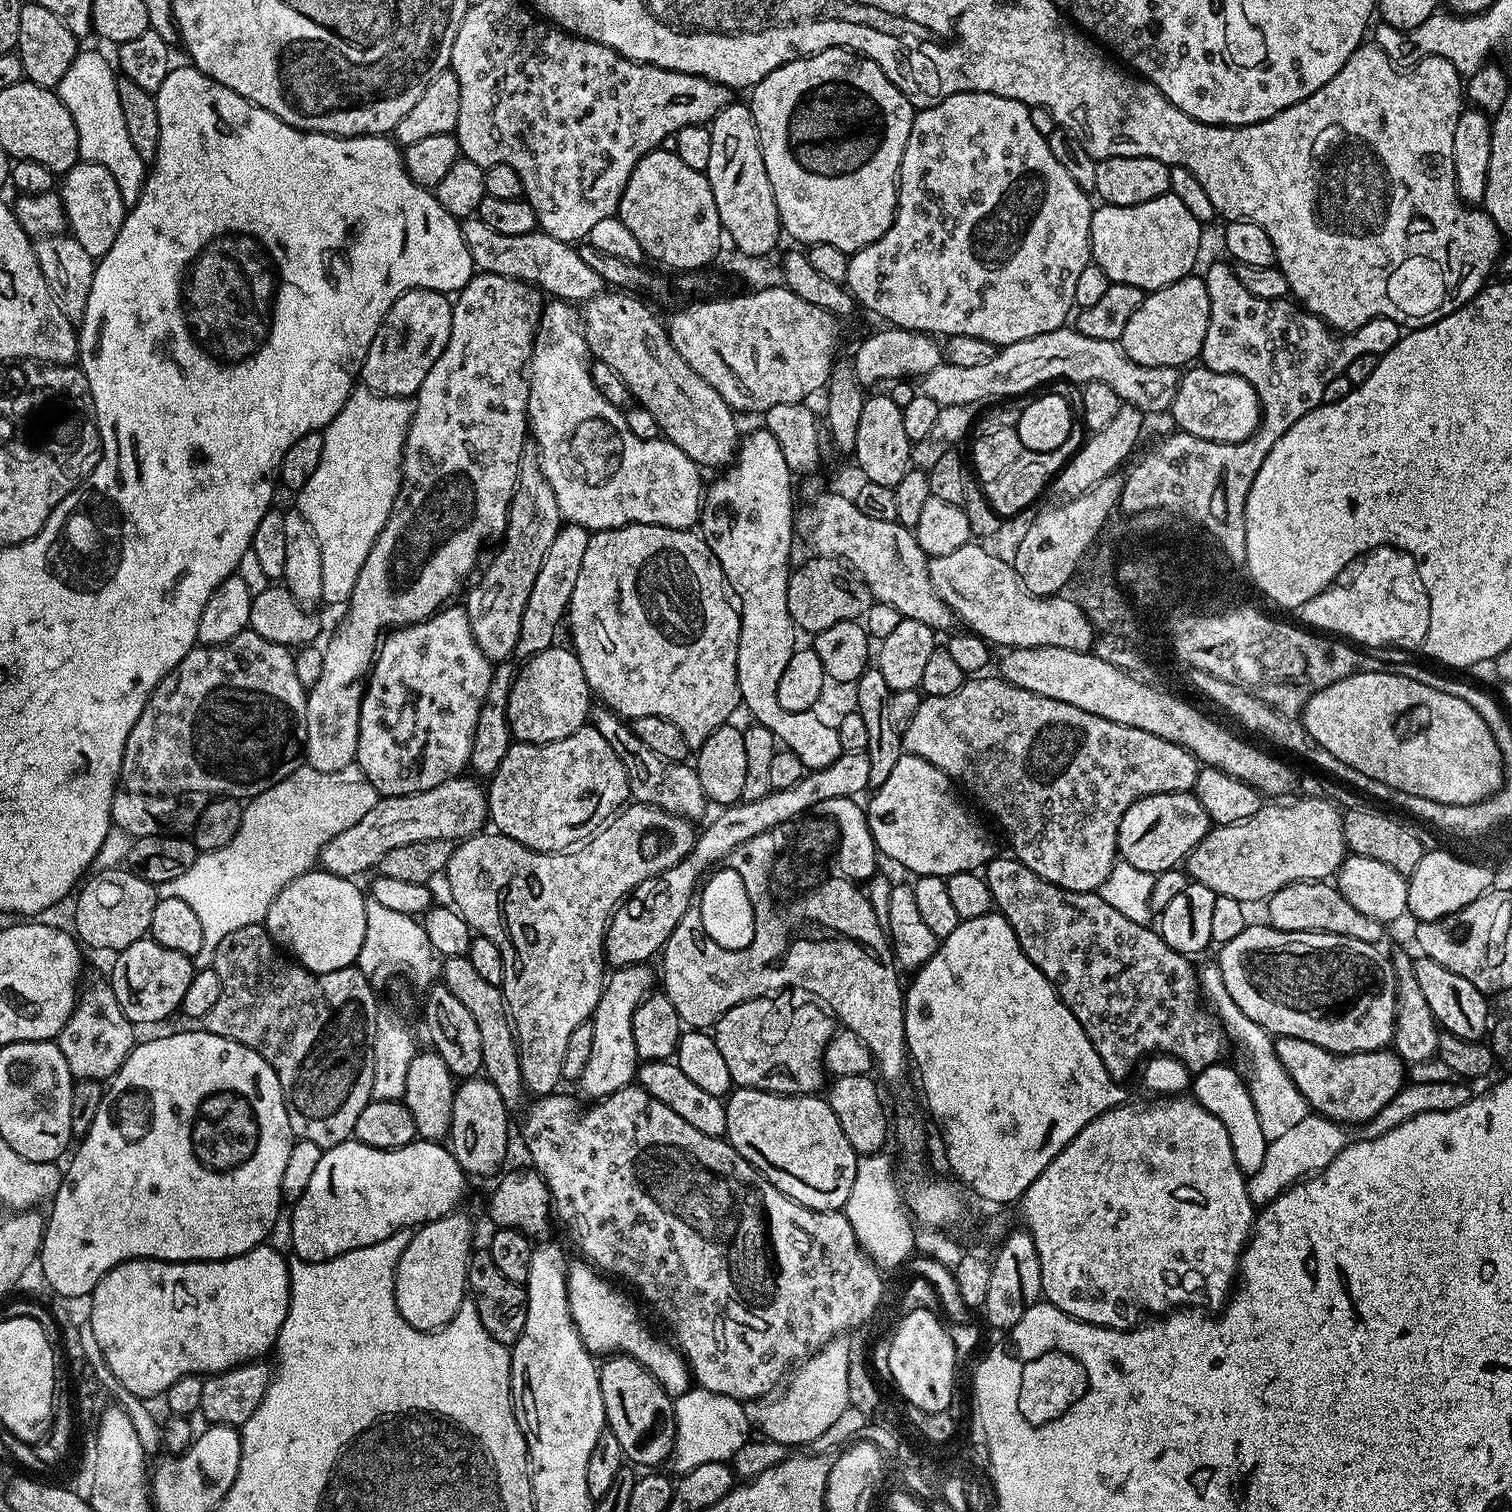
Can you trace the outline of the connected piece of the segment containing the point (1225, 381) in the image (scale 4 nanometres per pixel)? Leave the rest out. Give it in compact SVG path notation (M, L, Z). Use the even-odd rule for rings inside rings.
M1192 366L1180 377L1178 394L1174 394L1170 409L1171 416L1179 431L1194 434L1194 438L1209 439L1216 443L1241 443L1258 430L1260 399L1246 378L1215 372L1203 366Z

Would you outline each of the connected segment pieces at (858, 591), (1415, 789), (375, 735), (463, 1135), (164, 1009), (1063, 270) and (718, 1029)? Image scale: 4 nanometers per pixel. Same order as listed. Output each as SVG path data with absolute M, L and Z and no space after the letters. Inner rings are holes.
M813 555L813 560L808 560L800 569L793 571L788 578L788 593L786 594L786 606L790 610L792 623L796 625L801 633L809 632L815 634L826 630L829 626L834 626L837 622L846 622L847 620L860 620L868 607L874 603L874 597L863 580L855 574L848 574L844 577L840 573L842 569L841 561L831 556Z
M1387 670L1382 672L1356 672L1352 676L1344 677L1333 685L1328 685L1319 692L1311 694L1309 700L1304 704L1302 711L1302 723L1304 729L1322 746L1322 750L1330 750L1338 762L1346 762L1346 766L1354 766L1354 770L1366 774L1366 778L1374 778L1394 790L1402 790L1406 794L1418 794L1418 798L1426 798L1430 802L1446 802L1454 806L1463 804L1480 804L1490 796L1495 796L1504 787L1504 762L1503 755L1499 750L1498 742L1491 733L1490 726L1483 721L1483 718L1474 710L1470 703L1464 702L1462 698L1456 698L1454 694L1443 693L1431 686L1414 681L1413 678L1403 677L1402 674L1390 673Z
M445 606L441 608L429 620L391 629L381 639L376 659L372 661L372 671L366 677L364 697L360 703L360 717L358 718L358 750L356 751L355 763L359 765L363 774L370 780L374 790L381 797L405 796L406 794L418 794L422 790L430 790L442 782L453 780L455 776L461 775L469 767L468 759L472 753L474 730L478 724L478 710L482 708L482 702L486 698L486 690L492 681L494 664L493 661L486 658L486 654L482 654L478 642L472 637L467 611L463 607L452 607Z
M468 1078L457 1087L452 1107L450 1151L465 1173L484 1176L503 1162L508 1152L508 1112L509 1105L487 1078Z
M145 938L123 948L113 960L110 983L114 998L118 998L118 1006L133 1024L156 1024L172 1011L175 1013L182 998L186 998L186 986L190 986L194 969L191 959L178 954L178 950L166 950L157 940Z
M959 92L950 98L946 98L942 102L938 102L938 106L921 108L917 111L914 122L910 126L910 138L906 142L906 150L902 154L902 162L900 163L900 178L896 194L896 217L894 218L894 222L890 226L890 230L886 230L886 234L882 234L882 238L878 238L878 242L874 242L862 250L851 253L848 257L846 287L848 291L856 297L856 303L861 309L869 308L874 315L881 316L882 319L888 320L884 322L887 322L891 327L905 328L907 332L922 332L931 334L936 338L970 334L970 338L982 338L986 342L997 346L1022 342L1026 338L1034 338L1038 334L1046 334L1047 332L1053 332L1054 330L1063 328L1069 323L1070 317L1074 312L1074 289L1078 283L1078 278L1081 276L1082 270L1086 270L1086 266L1092 260L1090 222L1092 221L1094 204L1088 201L1091 200L1089 193L1083 192L1078 186L1078 182L1074 182L1074 178L1070 178L1070 174L1066 174L1066 166L1062 166L1062 162L1058 162L1058 158L1054 158L1054 154L1050 154L1048 138L1047 136L1038 134L1037 128L1030 122L1028 109L1029 105L1018 102L1017 100L1011 100L1010 98L1002 98L998 94L990 94L989 92Z
M775 999L742 1002L726 1010L724 1017L714 1025L716 1045L722 1050L722 1058L726 1058L733 1085L777 1092L779 1096L819 1093L825 1087L824 1051L834 1035L833 1017L823 1007L815 1008L812 1004L787 1012L776 1008L772 1000Z

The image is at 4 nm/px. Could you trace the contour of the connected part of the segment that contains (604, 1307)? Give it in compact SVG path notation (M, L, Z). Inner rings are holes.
M576 1258L573 1264L571 1261L567 1265L567 1270L570 1314L588 1351L593 1354L604 1352L603 1354L619 1354L634 1358L663 1386L669 1396L675 1398L687 1392L693 1383L688 1361L671 1343L663 1344L644 1325L635 1302L626 1293L619 1292L615 1288L617 1285L611 1279L605 1278L583 1259Z

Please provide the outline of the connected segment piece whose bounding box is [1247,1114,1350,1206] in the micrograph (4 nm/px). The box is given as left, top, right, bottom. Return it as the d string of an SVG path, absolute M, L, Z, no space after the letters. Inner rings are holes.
M1309 1114L1287 1134L1269 1140L1266 1158L1262 1158L1262 1166L1258 1166L1258 1170L1247 1177L1248 1197L1253 1206L1269 1204L1293 1184L1315 1176L1326 1166L1330 1166L1330 1162L1334 1162L1339 1152L1350 1143L1350 1137L1344 1132L1347 1131L1335 1120L1327 1120L1319 1114Z

